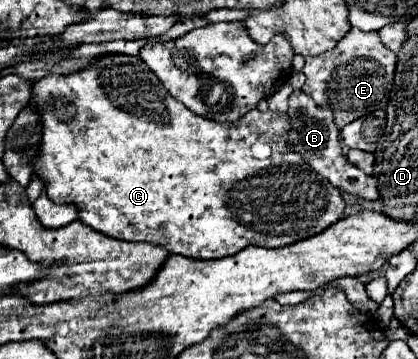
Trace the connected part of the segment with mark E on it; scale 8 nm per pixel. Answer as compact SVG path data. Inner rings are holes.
M350 29L328 53L306 57L302 69L306 83L302 91L308 93L320 107L332 109L334 123L342 129L350 121L386 107L394 81L394 67L396 55L380 41L376 31L364 33L360 29Z

